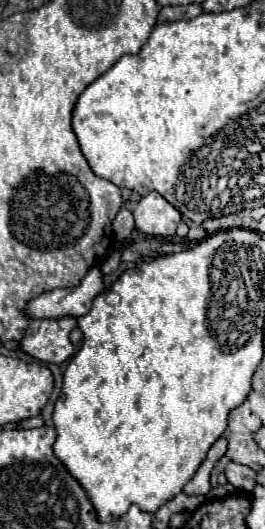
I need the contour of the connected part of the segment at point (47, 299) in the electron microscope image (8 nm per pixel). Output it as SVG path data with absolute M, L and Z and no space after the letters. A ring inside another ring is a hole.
M93 266L77 288L57 288L51 292L43 292L25 306L23 314L29 320L37 318L61 320L63 316L79 318L91 310L93 298L101 292L103 292L103 276L101 270Z

